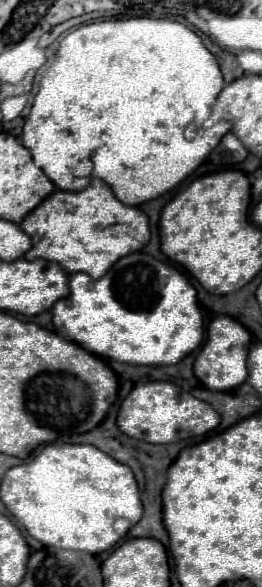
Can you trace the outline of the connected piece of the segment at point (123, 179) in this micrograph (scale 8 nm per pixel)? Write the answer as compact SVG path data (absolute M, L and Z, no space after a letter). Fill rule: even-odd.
M128 18L128 20L100 20L100 22L82 24L80 28L72 30L70 34L66 34L60 40L60 46L58 46L58 50L54 54L54 62L44 72L44 76L40 80L40 90L34 96L32 110L30 110L30 114L26 118L26 124L24 124L24 130L22 130L22 144L32 152L34 164L38 168L42 168L44 174L60 190L72 190L72 192L76 192L76 190L82 190L86 186L86 178L74 178L72 170L74 170L74 166L80 160L88 158L94 164L96 176L100 180L104 180L114 190L116 198L122 204L138 206L138 204L144 204L148 200L154 200L154 198L162 196L164 192L172 190L182 180L186 180L204 162L204 158L210 154L210 150L216 148L216 144L222 140L222 136L230 130L230 122L220 122L220 124L216 124L214 128L208 128L208 130L202 128L202 122L210 116L212 104L216 102L216 98L218 98L218 94L220 94L222 88L224 88L224 80L222 80L222 72L220 72L220 66L218 66L216 58L202 44L202 40L200 40L198 34L194 34L188 26L184 26L184 24L176 22L176 20L168 20L168 18ZM188 124L196 124L198 126L198 132L196 132L194 140L186 140L184 138L184 130L186 130Z

